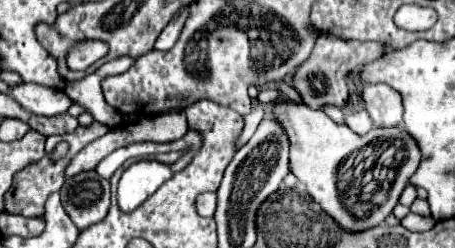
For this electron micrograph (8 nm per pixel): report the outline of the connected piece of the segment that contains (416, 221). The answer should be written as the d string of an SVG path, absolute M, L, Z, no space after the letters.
M409 213L409 215L401 221L401 225L407 227L409 231L427 231L433 228L435 223L436 222L431 216L424 217L415 215L415 213Z

